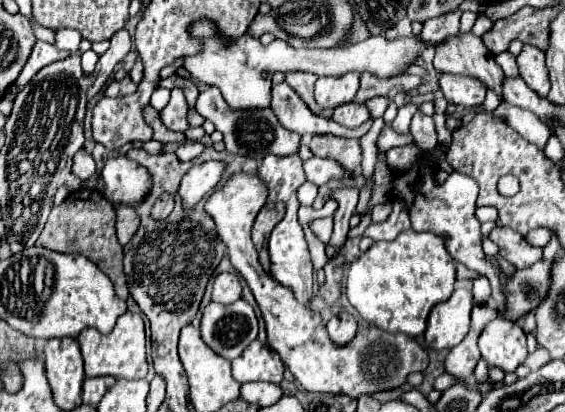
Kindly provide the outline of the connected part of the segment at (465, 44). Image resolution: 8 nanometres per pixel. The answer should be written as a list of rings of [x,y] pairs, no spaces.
[[[473,33],[455,35],[445,39],[435,53],[433,67],[439,73],[449,75],[465,75],[479,79],[487,89],[495,91],[501,97],[505,75],[501,67],[493,61],[491,51],[483,47],[481,39]]]

